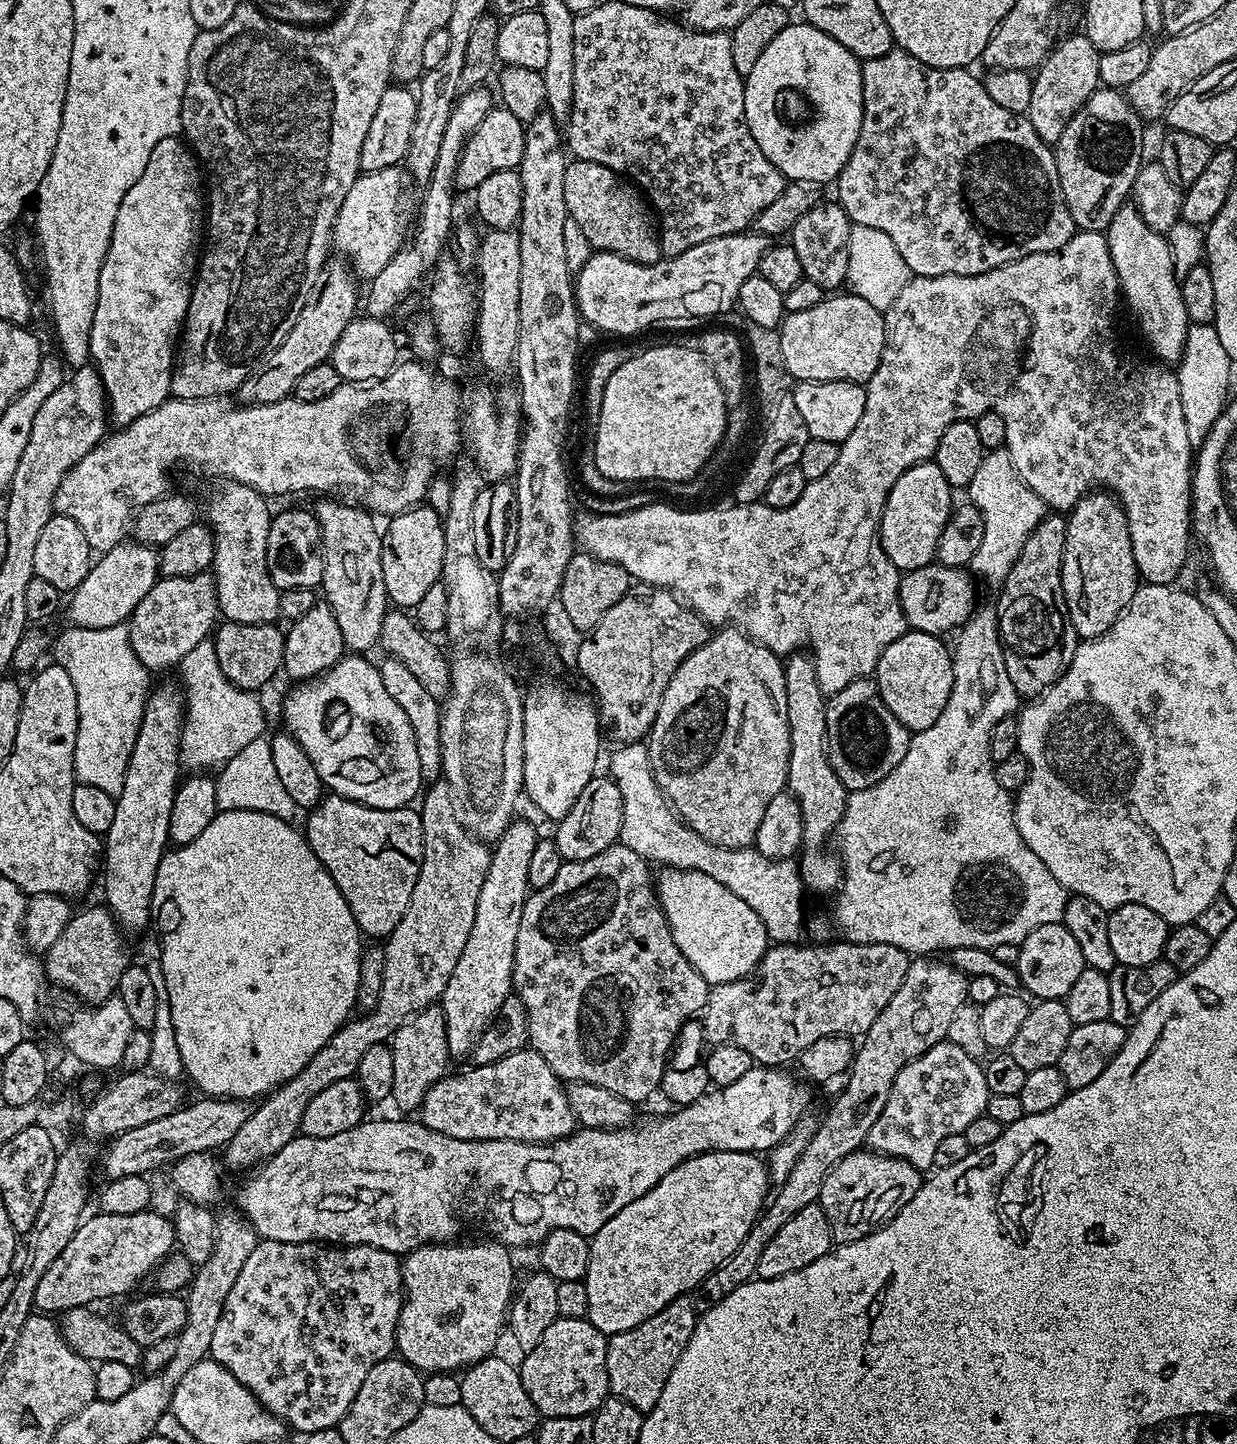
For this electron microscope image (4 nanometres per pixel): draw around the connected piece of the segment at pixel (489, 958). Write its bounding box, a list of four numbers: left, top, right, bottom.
[442,878,529,1053]

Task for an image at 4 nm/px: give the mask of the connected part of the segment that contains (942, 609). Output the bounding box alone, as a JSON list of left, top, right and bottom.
[900,562,972,634]

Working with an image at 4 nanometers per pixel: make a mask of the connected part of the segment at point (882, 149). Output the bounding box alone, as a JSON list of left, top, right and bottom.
[834,47,1078,276]

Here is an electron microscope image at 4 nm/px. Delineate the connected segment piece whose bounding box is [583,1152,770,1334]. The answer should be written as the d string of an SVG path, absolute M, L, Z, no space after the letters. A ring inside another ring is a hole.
M703 1152L701 1156L689 1156L687 1160L674 1166L674 1170L670 1170L670 1174L663 1176L649 1192L642 1194L642 1198L630 1202L630 1206L622 1206L622 1210L618 1210L618 1214L614 1214L614 1218L610 1218L610 1222L606 1222L606 1226L602 1226L602 1230L598 1230L590 1237L588 1245L590 1266L583 1278L586 1286L586 1302L588 1303L587 1320L599 1332L605 1334L625 1332L642 1322L646 1322L646 1318L654 1318L654 1314L658 1314L658 1310L662 1310L680 1296L688 1296L693 1290L699 1289L700 1283L713 1270L721 1268L744 1245L746 1234L750 1234L754 1222L760 1217L761 1211L769 1199L768 1172L760 1160L763 1159L753 1158L746 1152Z

